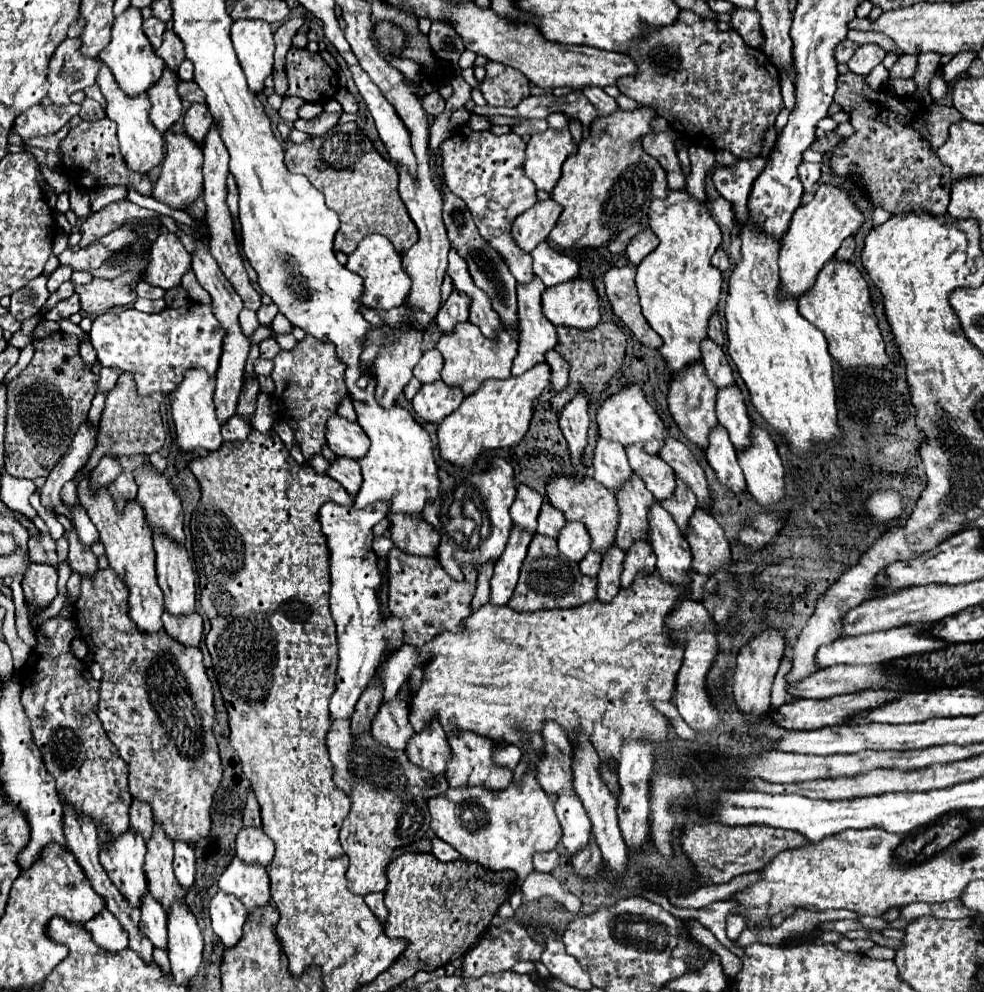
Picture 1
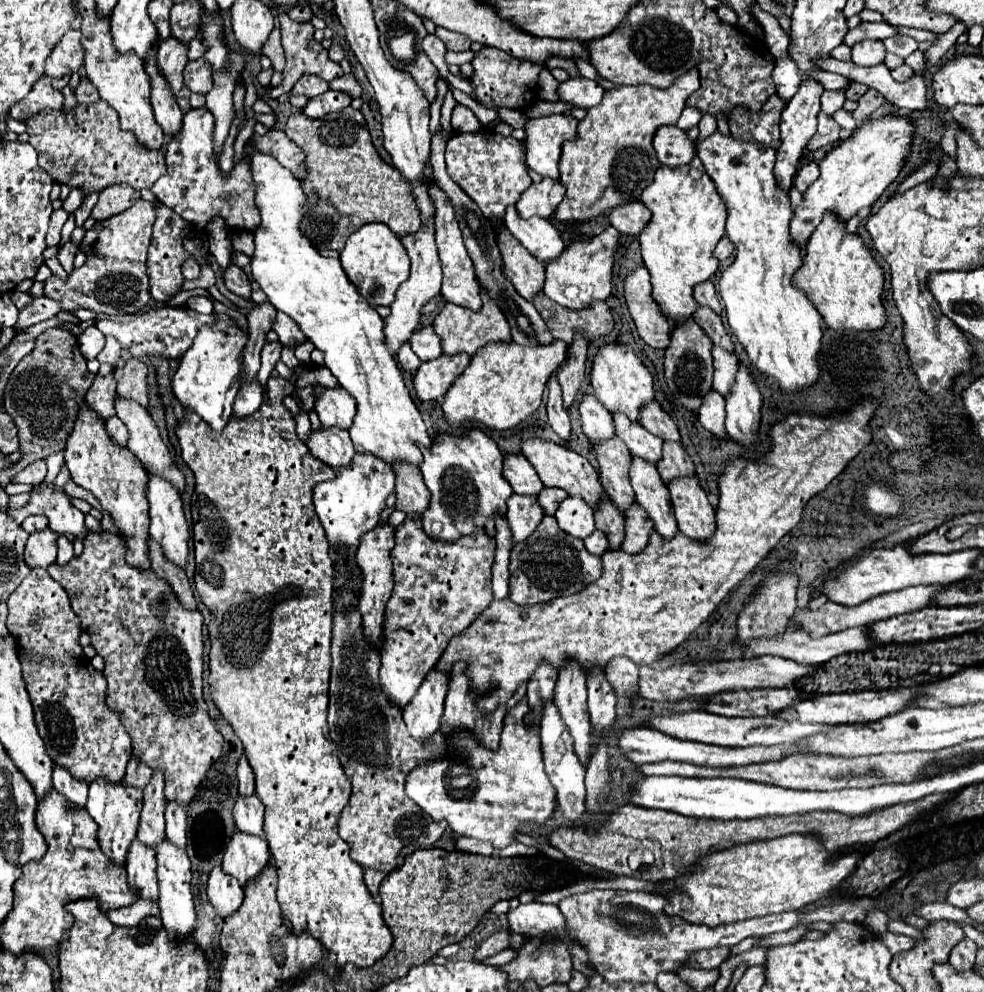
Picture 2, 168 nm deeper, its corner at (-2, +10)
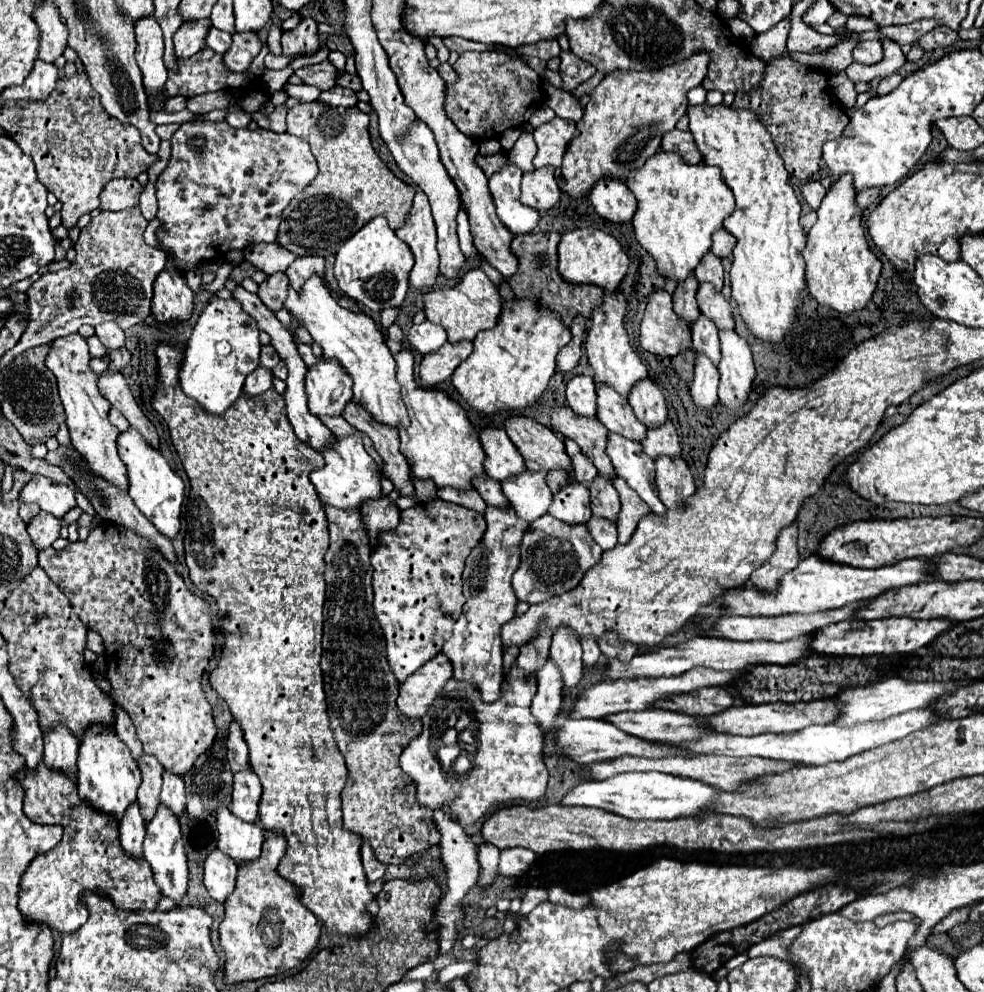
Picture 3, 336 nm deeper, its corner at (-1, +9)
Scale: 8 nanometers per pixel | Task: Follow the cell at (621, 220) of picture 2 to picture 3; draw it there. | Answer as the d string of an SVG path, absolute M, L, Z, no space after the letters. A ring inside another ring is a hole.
M601 178L587 194L595 212L609 222L629 222L637 210L637 200L621 180Z

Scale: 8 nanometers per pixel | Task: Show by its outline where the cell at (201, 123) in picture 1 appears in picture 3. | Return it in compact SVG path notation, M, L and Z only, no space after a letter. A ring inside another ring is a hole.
M185 122L181 124L181 128L173 134L171 138L171 160L169 160L169 166L161 172L161 176L157 178L157 200L159 200L159 212L157 212L157 218L161 222L161 228L157 230L157 242L159 242L159 248L173 260L173 264L181 270L181 272L189 272L189 270L195 270L201 260L211 260L211 258L223 258L227 252L233 252L233 250L243 250L247 246L253 246L253 244L261 244L261 242L275 242L277 238L277 228L279 228L279 222L281 222L281 212L285 210L285 206L317 176L317 162L311 154L311 148L305 140L297 138L297 136L291 136L291 134L277 134L277 132L271 132L271 130L263 130L263 128L257 128L257 130L249 130L249 128L231 128L227 122Z

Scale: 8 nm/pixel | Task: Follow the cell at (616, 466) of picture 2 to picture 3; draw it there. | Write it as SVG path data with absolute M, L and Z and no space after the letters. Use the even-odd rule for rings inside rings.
M559 406L551 410L551 428L555 430L555 434L577 442L581 452L595 464L601 476L617 478L611 460L605 454L609 432L597 418L577 416L569 406Z

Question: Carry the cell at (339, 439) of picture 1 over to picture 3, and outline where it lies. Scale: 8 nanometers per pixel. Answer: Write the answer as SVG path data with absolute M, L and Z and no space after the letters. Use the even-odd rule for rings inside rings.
M321 356L315 366L307 368L305 376L305 394L309 412L313 412L315 416L341 416L345 404L351 400L351 388L353 382L349 380L349 376L345 376L345 372L341 372L341 364L337 364L337 360L325 360Z

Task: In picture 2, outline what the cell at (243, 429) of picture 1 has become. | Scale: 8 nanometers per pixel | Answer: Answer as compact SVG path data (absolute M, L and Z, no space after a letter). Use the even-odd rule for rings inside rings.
M250 381L244 387L240 387L236 401L234 401L234 417L248 417L262 405L262 387L258 381Z

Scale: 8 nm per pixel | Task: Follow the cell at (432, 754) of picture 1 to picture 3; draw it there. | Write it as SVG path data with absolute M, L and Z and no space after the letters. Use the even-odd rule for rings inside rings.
M439 652L433 660L429 660L429 664L409 676L405 684L399 684L397 708L409 718L421 718L451 676L451 664L445 660L445 654Z

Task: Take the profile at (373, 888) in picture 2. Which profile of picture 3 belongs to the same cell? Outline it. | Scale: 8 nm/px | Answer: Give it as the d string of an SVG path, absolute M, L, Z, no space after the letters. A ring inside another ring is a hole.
M365 840L363 846L361 846L361 856L363 856L363 868L365 868L365 872L367 872L367 880L369 880L369 882L381 880L383 874L385 874L385 866L383 866L379 860L375 860L373 848L369 846L367 840Z

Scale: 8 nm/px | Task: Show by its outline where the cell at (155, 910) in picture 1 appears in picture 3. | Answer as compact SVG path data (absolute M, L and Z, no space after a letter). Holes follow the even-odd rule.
M137 800L127 808L121 824L121 846L125 848L127 854L141 858L143 856L143 838L145 838L145 820L137 808Z

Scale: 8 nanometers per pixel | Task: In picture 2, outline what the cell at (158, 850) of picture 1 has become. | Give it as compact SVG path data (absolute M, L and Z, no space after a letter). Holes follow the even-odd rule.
M154 771L152 781L144 789L142 799L142 819L138 829L138 841L148 847L158 847L162 839L166 839L164 833L164 809L166 809L166 797L164 797L164 777L160 771Z

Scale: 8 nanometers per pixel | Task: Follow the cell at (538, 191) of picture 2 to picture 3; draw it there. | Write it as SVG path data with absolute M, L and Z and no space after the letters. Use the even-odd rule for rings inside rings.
M555 168L525 172L521 180L521 202L535 210L549 210L557 204L561 192L555 180Z

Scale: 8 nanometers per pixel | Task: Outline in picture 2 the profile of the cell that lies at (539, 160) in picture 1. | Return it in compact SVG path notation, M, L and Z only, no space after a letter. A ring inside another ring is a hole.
M548 115L528 119L524 129L528 167L542 177L558 179L562 143L578 135L578 121L572 115Z

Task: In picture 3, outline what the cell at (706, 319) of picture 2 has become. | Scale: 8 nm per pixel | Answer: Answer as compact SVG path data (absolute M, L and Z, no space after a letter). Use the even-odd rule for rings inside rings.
M705 282L699 286L697 292L697 302L699 310L715 322L717 328L733 328L733 314L731 314L731 304L729 300L717 290L713 284Z

